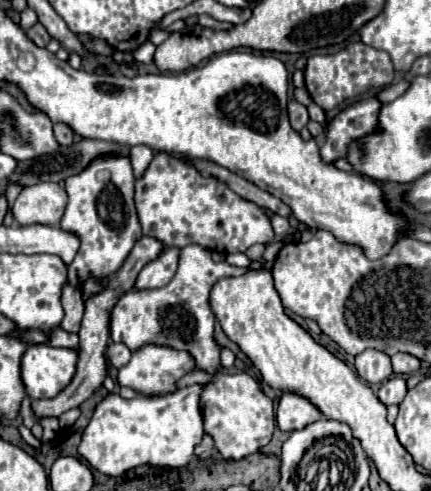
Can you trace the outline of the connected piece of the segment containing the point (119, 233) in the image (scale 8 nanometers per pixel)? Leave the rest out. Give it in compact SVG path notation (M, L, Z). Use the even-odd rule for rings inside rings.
M101 154L93 158L83 172L65 180L69 202L61 218L61 228L71 230L81 238L81 248L73 264L69 264L71 284L77 286L77 282L83 282L89 274L111 276L115 268L121 268L125 256L141 238L141 226L133 204L133 180L131 162L121 154Z

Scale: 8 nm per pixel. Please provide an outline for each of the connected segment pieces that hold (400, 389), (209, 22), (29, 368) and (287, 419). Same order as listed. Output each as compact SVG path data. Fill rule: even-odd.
M395 376L383 382L383 386L377 392L377 398L385 404L385 406L393 406L393 404L401 404L401 400L405 398L405 378Z
M208 15L198 16L198 24L202 27L213 28L215 30L227 30L232 26L229 23L216 21Z
M45 344L29 346L21 356L21 380L29 398L53 398L73 378L77 354Z
M283 392L277 406L277 424L281 430L305 428L305 424L319 420L321 412L305 396L295 392Z

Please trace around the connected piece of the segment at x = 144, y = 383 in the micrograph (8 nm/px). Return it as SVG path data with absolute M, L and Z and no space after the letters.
M148 344L132 353L129 364L125 364L123 368L119 368L117 374L117 382L119 386L129 386L135 388L135 391L147 397L162 396L167 392L175 390L175 382L185 374L193 370L193 358L189 356L189 352L177 352L173 348L163 348L163 346L155 346Z

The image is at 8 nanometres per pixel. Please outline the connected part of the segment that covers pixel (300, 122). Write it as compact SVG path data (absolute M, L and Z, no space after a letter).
M291 100L289 102L289 120L291 120L291 124L293 124L295 130L301 130L309 122L307 108L303 104L299 104L297 100Z

